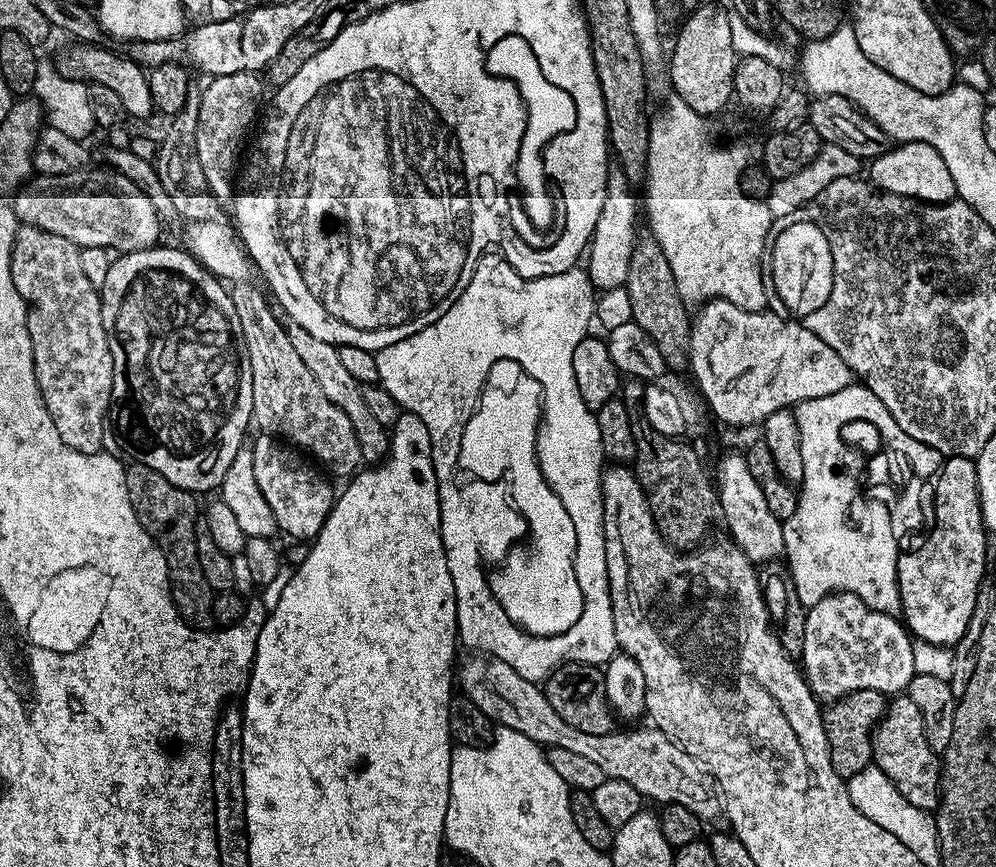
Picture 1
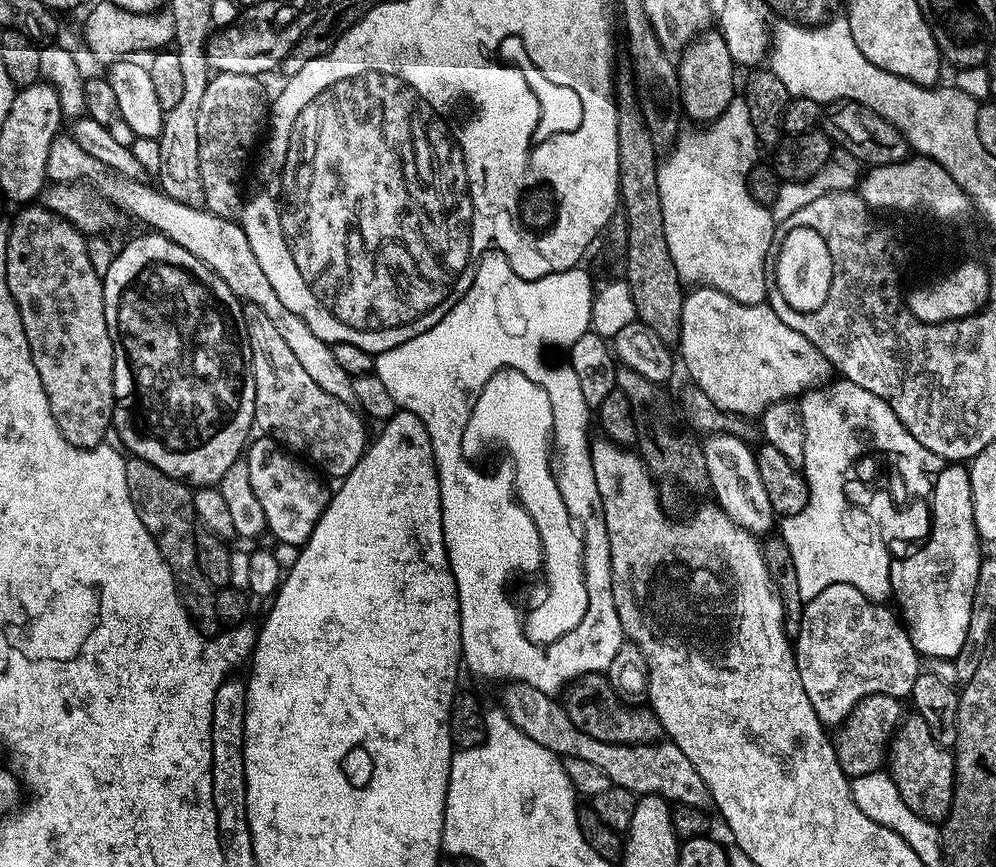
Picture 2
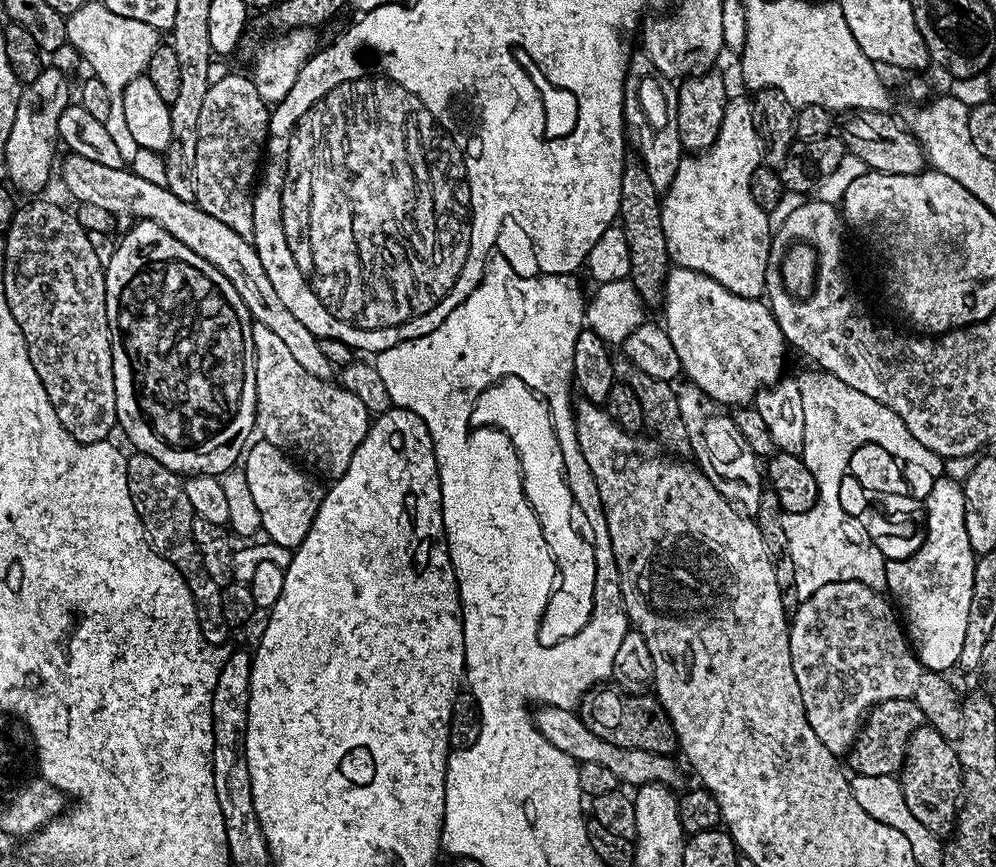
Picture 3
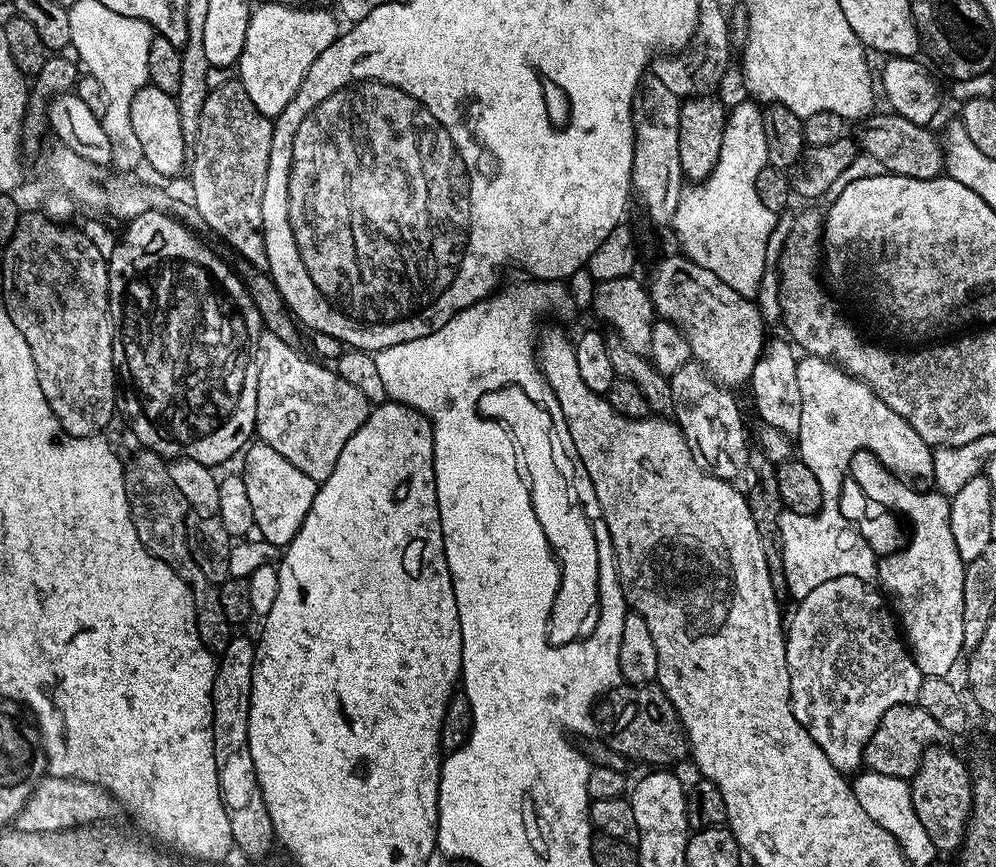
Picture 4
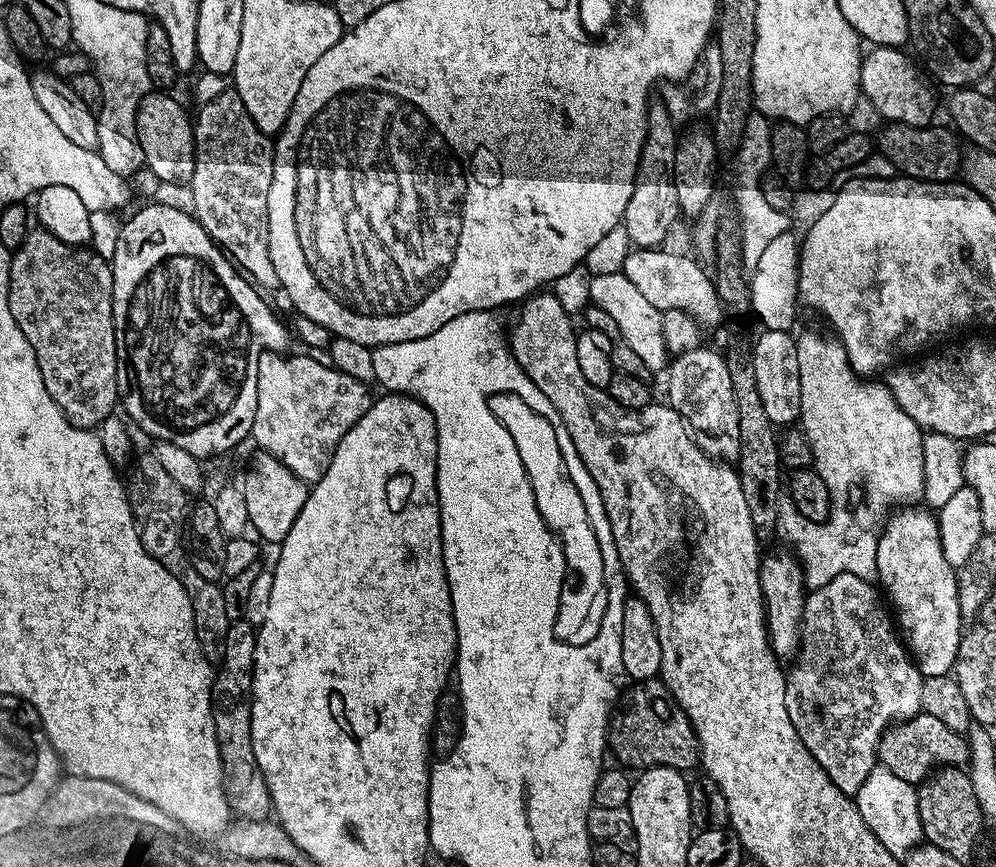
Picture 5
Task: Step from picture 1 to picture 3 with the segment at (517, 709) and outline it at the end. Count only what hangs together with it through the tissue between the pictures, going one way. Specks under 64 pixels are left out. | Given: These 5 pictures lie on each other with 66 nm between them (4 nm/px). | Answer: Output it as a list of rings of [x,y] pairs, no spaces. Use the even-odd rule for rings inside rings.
[[[545,704],[535,709],[534,719],[536,729],[540,731],[542,738],[546,738],[546,742],[558,746],[558,750],[570,754],[570,758],[574,758],[580,764],[594,762],[610,770],[610,774],[614,774],[614,778],[621,785],[667,784],[676,786],[680,780],[680,768],[672,761],[671,755],[663,756],[654,754],[650,750],[630,750],[622,746],[614,746],[614,742],[606,742],[606,738],[598,738],[598,734],[590,734],[590,730],[586,730],[579,715],[571,707]]]

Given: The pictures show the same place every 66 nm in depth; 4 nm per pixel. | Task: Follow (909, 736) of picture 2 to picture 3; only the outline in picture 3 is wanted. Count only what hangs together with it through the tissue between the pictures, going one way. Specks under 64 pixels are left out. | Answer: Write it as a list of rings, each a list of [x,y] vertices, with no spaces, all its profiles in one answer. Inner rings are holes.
[[[927,726],[914,730],[898,779],[906,806],[910,806],[910,814],[914,814],[914,818],[918,818],[918,822],[922,822],[922,826],[934,835],[947,837],[956,823],[956,813],[960,811],[964,791],[962,766],[958,762],[955,743],[942,738],[938,730]]]

